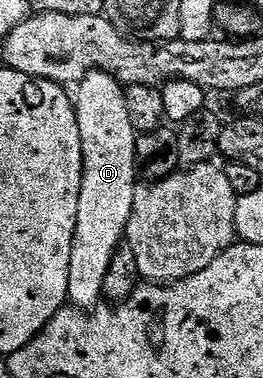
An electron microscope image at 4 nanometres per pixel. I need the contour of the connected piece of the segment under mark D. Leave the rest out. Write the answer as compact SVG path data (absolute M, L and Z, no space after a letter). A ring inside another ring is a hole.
M88 72L76 84L75 107L83 146L83 186L79 190L79 214L75 222L75 238L71 242L68 303L74 307L93 308L102 303L103 280L110 269L111 258L124 241L127 222L131 218L131 206L135 202L135 190L139 183L136 166L139 133L131 126L131 118L127 118L125 88L109 72Z

